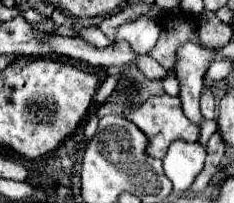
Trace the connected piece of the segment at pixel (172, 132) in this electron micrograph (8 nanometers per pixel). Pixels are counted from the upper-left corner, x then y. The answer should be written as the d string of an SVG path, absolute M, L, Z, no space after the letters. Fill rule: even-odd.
M170 95L148 99L138 109L128 111L126 119L148 135L148 153L158 159L166 155L166 149L174 139L198 141L200 137L200 127L184 115L180 99Z

